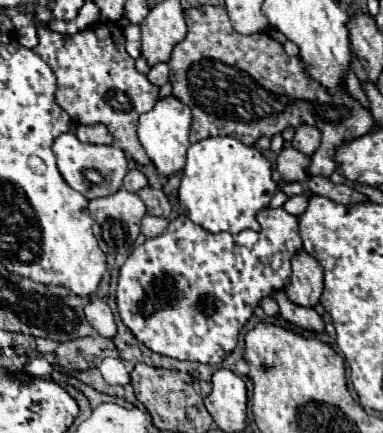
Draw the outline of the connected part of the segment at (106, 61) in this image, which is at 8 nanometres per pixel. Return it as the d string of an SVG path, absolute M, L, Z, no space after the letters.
M37 17L33 19L39 29L39 45L33 51L51 67L57 77L55 101L79 125L107 125L115 137L115 145L121 147L129 159L135 159L139 165L147 165L149 157L137 137L137 121L139 115L153 109L159 89L135 69L135 59L131 59L125 51L121 27L117 23L97 23L69 37L41 25Z

